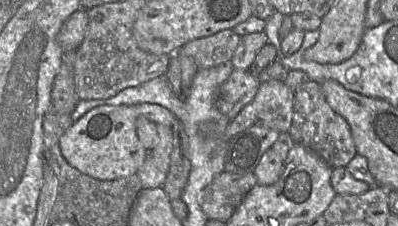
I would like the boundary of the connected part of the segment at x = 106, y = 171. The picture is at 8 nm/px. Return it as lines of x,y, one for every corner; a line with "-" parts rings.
157,104
97,106
74,122
61,136
61,153
72,167
98,180
111,181
134,175
143,165
149,151
137,136
136,120
140,116
156,125
170,128
178,121
171,111

